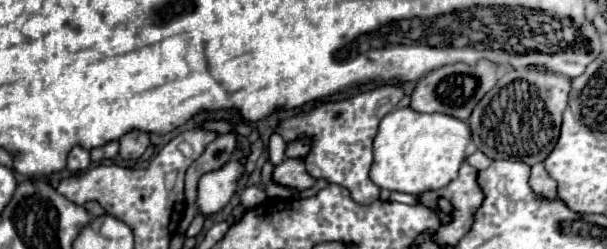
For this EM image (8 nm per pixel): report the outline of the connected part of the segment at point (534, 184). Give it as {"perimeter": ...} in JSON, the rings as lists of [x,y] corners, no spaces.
{"perimeter":[[[536,164],[536,166],[532,166],[530,188],[532,188],[542,200],[556,200],[556,198],[558,198],[556,182],[548,176],[544,164]]]}

